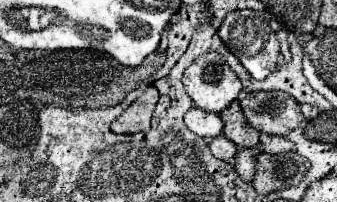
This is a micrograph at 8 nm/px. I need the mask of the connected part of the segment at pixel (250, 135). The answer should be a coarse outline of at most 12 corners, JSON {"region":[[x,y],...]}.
{"region":[[232,102],[220,112],[222,134],[238,148],[258,146],[258,130],[252,128]]}

